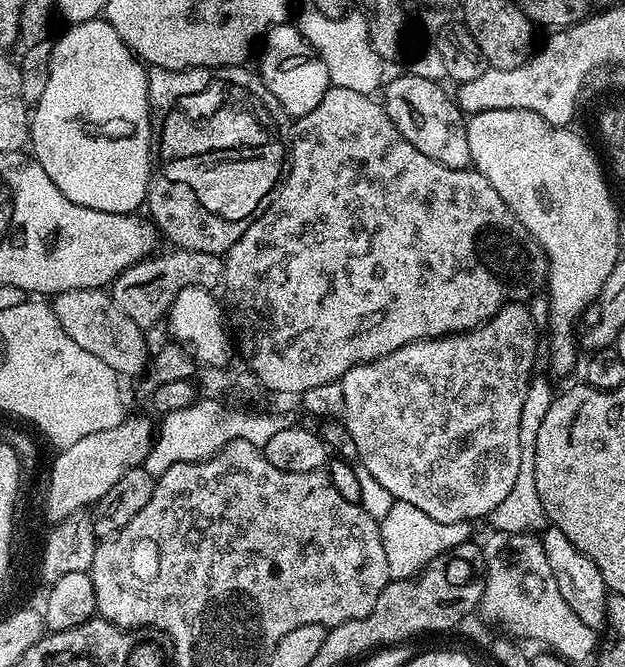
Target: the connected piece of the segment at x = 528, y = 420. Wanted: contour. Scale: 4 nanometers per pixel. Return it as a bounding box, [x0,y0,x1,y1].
[488,373,555,533]

